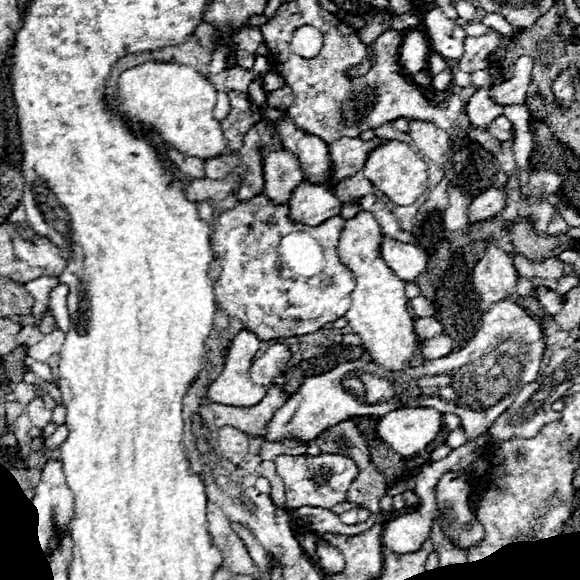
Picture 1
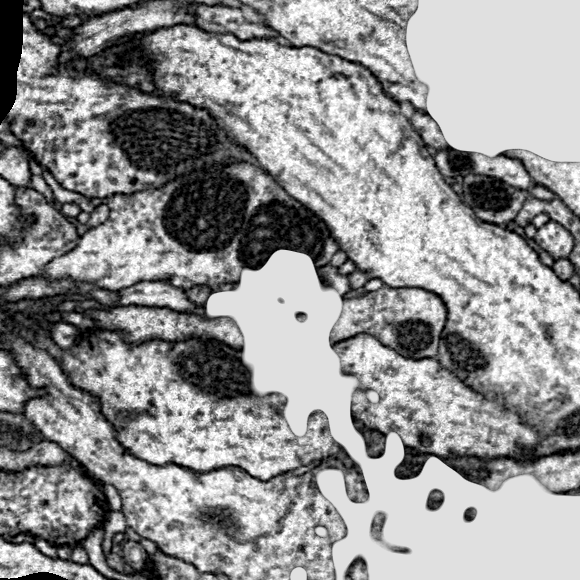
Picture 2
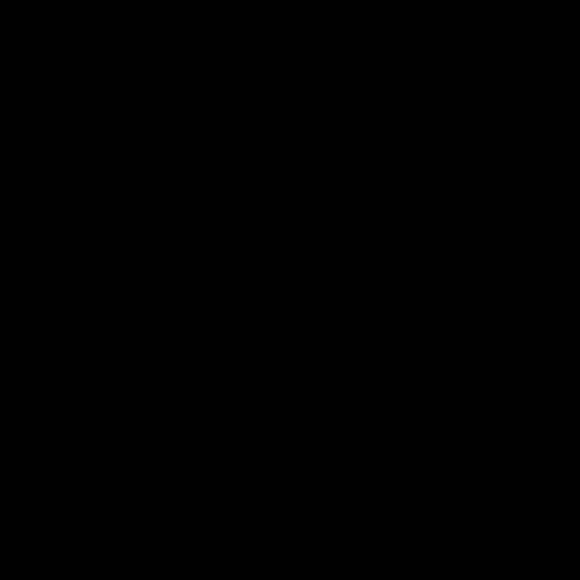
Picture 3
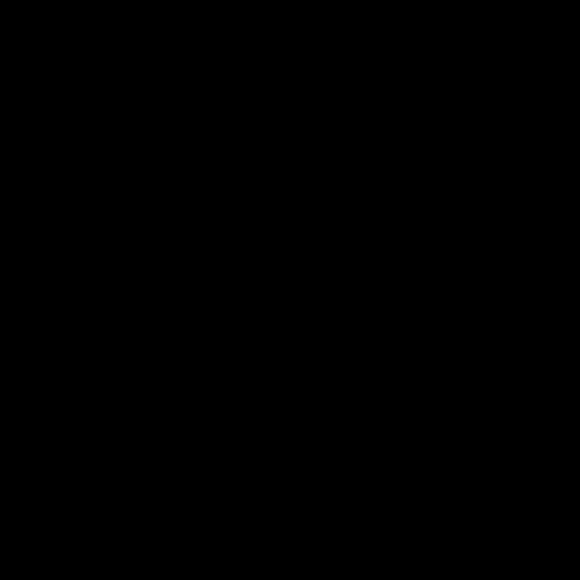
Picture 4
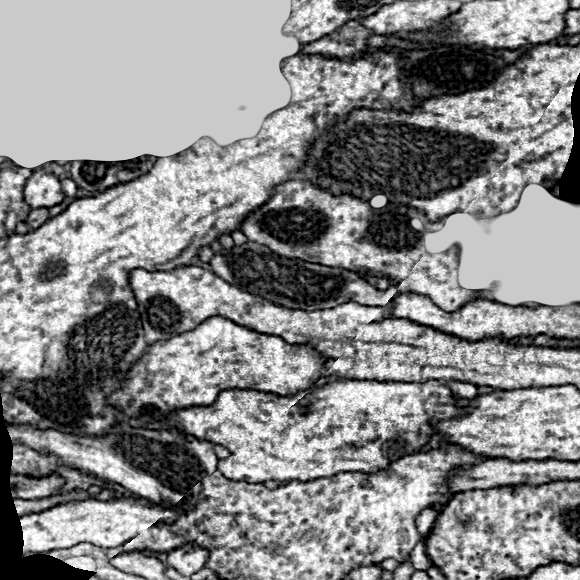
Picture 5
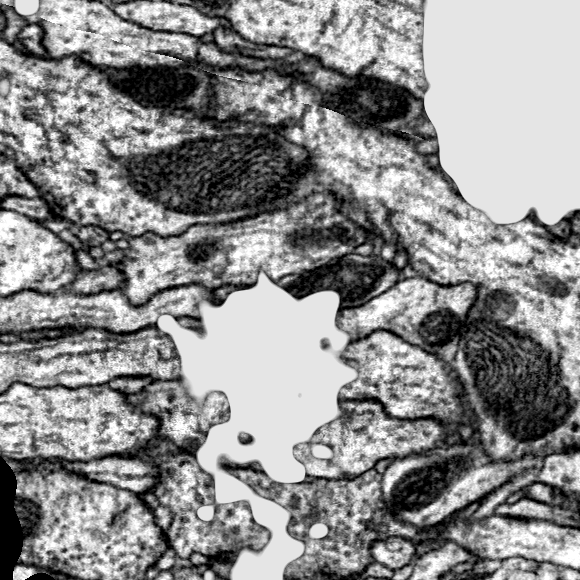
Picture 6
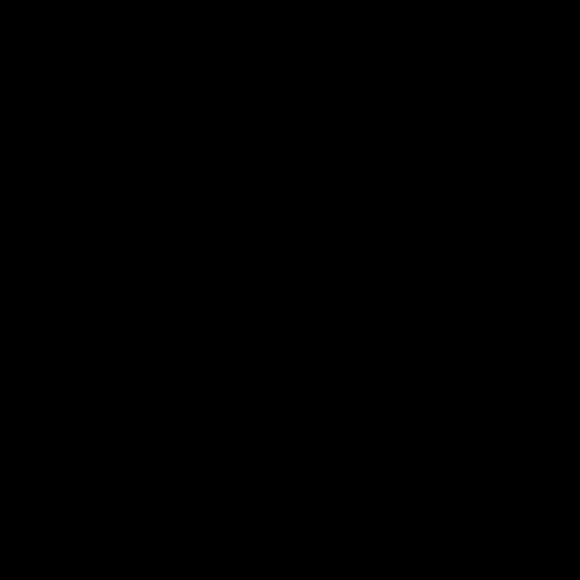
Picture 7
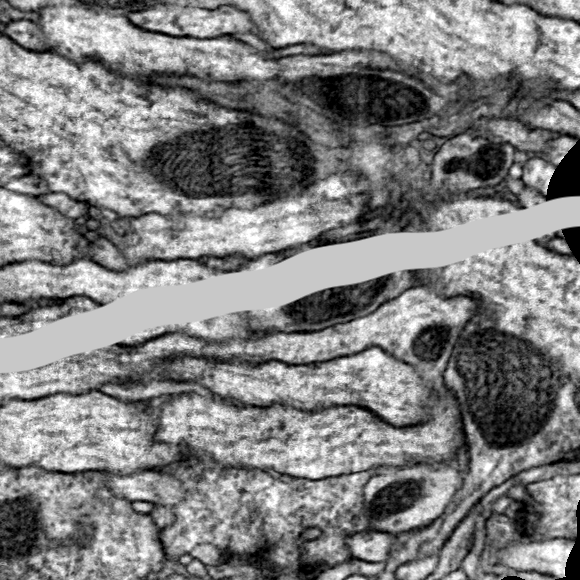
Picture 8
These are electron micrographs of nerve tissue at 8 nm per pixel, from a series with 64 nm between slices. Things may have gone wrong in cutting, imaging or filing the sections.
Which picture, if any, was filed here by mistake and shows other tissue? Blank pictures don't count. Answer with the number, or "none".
1

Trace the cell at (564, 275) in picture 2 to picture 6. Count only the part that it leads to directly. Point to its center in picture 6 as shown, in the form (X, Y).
(562, 228)

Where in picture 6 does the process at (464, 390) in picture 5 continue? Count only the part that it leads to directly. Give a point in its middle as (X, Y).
(129, 386)

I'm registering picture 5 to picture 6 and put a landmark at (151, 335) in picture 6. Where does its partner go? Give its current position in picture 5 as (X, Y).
(434, 338)

